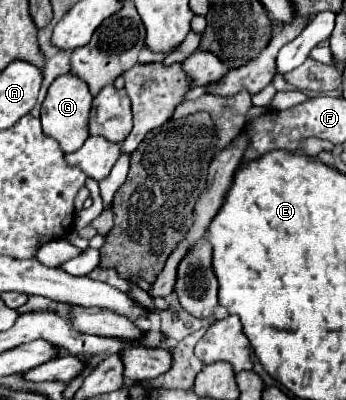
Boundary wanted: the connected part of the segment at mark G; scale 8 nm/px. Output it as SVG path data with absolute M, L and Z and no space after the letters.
M72 73L60 75L52 81L52 85L48 87L48 95L42 103L42 129L46 135L54 137L64 153L74 153L76 149L80 149L84 145L84 141L88 139L88 115L90 115L90 91L86 87L86 83L78 77L74 77Z

